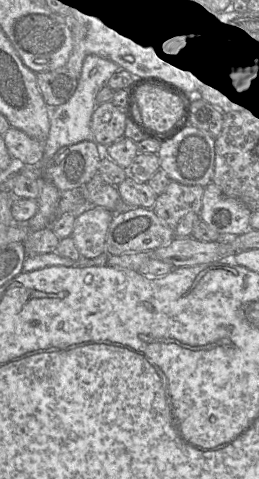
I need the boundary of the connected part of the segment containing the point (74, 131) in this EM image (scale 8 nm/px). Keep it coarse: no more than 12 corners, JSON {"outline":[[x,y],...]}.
{"outline":[[89,54],[67,102],[49,106],[43,158],[93,140],[96,95],[121,67]]}

